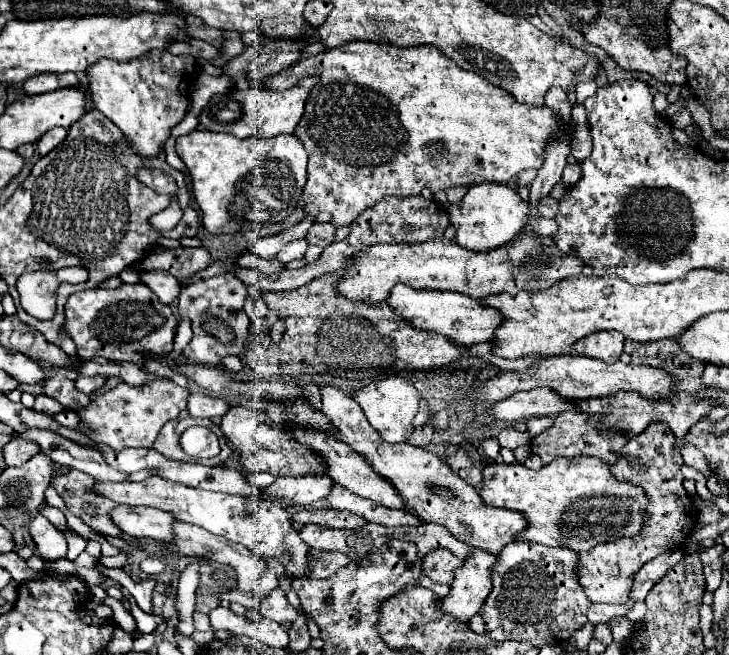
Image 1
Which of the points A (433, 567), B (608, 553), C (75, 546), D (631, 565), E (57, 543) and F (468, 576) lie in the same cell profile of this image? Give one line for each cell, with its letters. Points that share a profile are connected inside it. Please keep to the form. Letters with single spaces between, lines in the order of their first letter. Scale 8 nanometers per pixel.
A
B D
C
E
F

